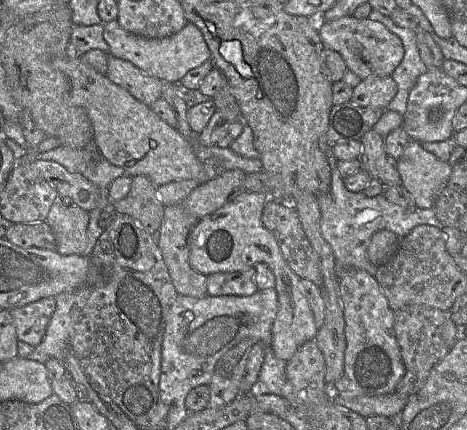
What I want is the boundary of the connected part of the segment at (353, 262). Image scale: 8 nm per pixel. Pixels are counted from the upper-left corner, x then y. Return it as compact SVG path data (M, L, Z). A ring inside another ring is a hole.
M331 147L328 152L328 162L331 167L331 186L328 192L317 196L322 214L322 234L332 247L338 278L351 269L362 269L375 277L377 267L368 258L368 247L372 236L380 230L392 231L402 238L418 225L434 226L441 231L444 229L444 225L437 219L433 208L417 207L414 211L407 211L389 202L384 194L367 197L363 192L348 190L337 169L338 160L333 155Z

